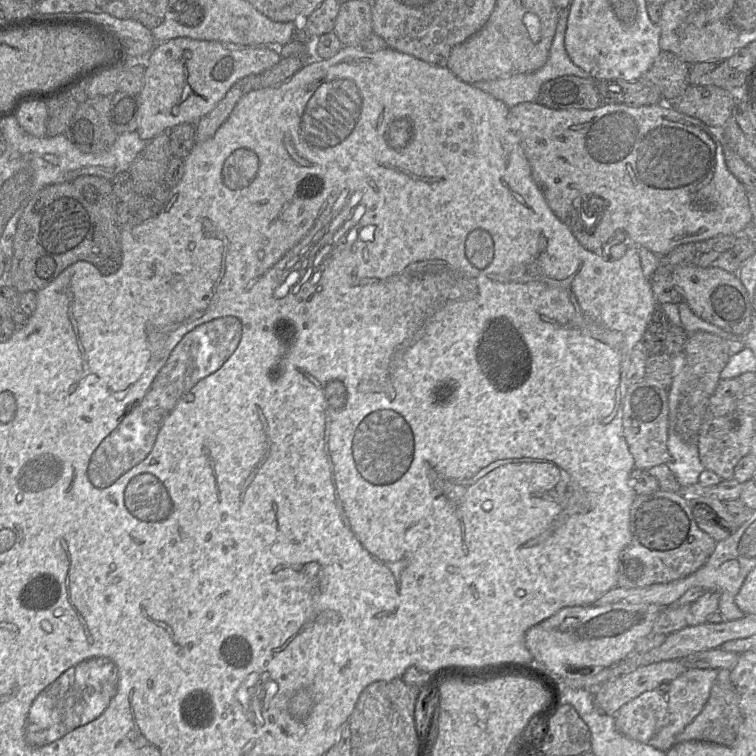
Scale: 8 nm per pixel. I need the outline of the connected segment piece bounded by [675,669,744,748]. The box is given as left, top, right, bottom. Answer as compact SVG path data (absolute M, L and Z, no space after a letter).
M720 669L717 674L710 696L702 711L689 723L676 739L676 743L701 741L714 743L731 748L735 743L740 727L744 723L743 710L739 703L739 695L730 679L731 670Z

